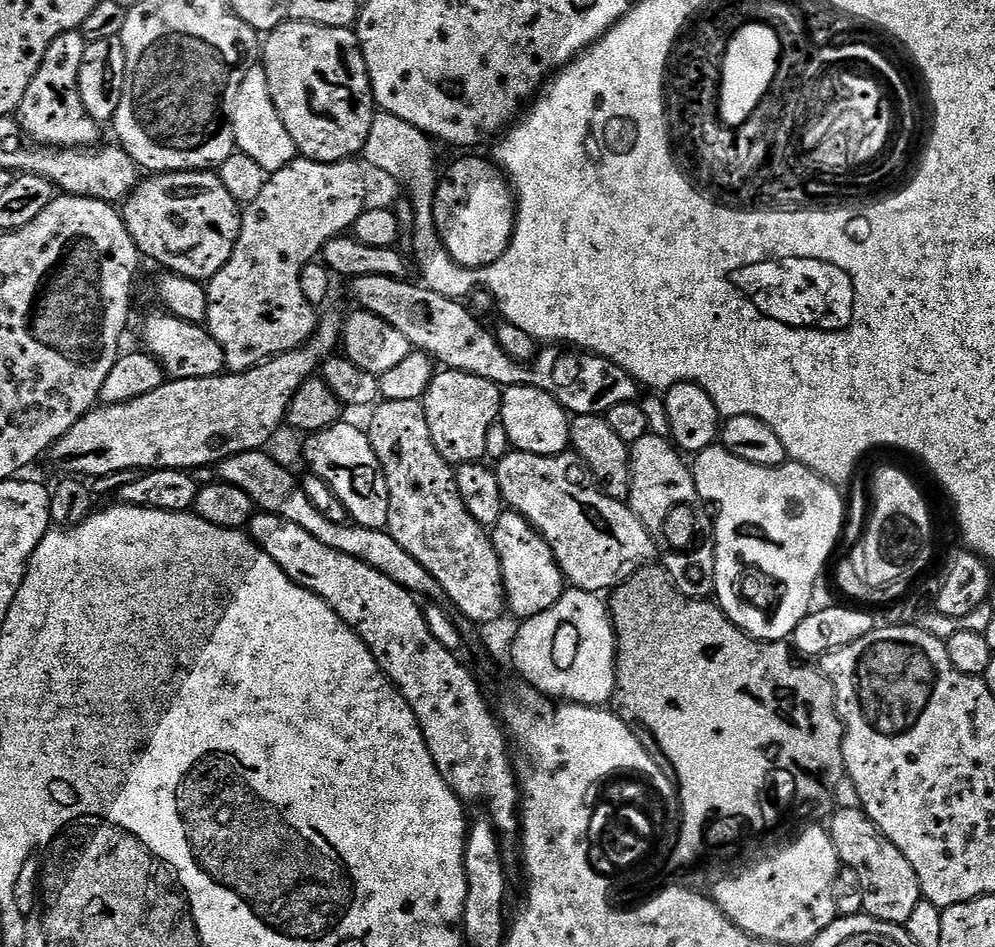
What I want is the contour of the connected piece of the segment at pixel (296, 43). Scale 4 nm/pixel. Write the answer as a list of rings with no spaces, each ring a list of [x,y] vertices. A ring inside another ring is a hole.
[[[285,19],[274,31],[267,33],[263,41],[262,66],[266,70],[266,82],[270,82],[270,98],[274,98],[282,126],[286,126],[286,134],[294,138],[296,151],[303,159],[333,164],[339,160],[359,157],[363,153],[371,123],[378,113],[378,105],[372,97],[372,83],[360,49],[360,38],[352,28],[331,28]]]

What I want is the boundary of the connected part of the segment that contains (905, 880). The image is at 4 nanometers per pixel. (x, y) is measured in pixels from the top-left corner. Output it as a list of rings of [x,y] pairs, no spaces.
[[[861,807],[854,810],[836,808],[826,827],[834,842],[834,850],[838,850],[841,865],[847,871],[849,868],[860,883],[860,900],[864,903],[863,915],[873,916],[882,922],[907,925],[914,906],[918,906],[922,897],[918,874],[914,874],[914,866],[906,862],[902,850],[898,850],[894,842],[886,839],[882,830],[878,830],[878,826]]]

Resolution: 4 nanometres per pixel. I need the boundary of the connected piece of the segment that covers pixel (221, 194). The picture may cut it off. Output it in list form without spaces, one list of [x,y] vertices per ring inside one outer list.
[[[215,171],[161,172],[141,179],[128,199],[123,201],[122,215],[141,257],[148,259],[149,256],[154,263],[161,264],[161,269],[176,272],[179,276],[207,282],[222,270],[222,266],[226,266],[230,254],[234,254],[234,246],[240,237],[242,208]]]

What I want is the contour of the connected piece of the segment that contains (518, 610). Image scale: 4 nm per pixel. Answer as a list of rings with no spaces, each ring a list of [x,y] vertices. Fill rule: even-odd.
[[[505,510],[498,522],[491,525],[490,535],[500,559],[507,611],[523,622],[550,610],[566,591],[566,581],[550,546],[540,537],[540,531],[517,512]]]

